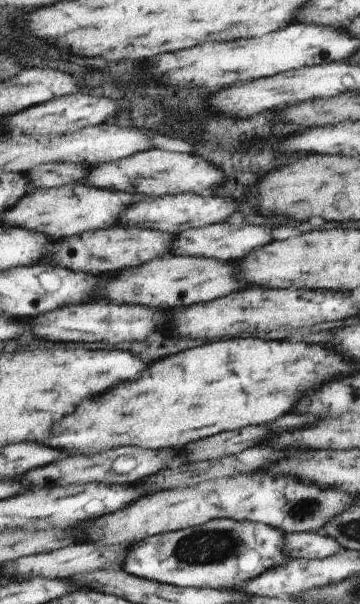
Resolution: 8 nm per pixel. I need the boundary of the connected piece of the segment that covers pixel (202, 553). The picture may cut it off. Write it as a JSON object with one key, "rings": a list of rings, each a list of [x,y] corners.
{"rings":[[[218,518],[129,544],[123,570],[134,577],[173,586],[224,588],[242,585],[270,567],[284,565],[287,560],[284,534],[280,530],[258,522]]]}

